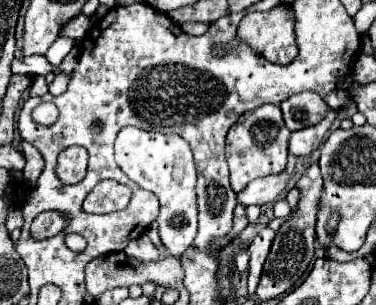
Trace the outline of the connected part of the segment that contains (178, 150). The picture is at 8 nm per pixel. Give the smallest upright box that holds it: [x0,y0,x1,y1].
[116,128,198,256]

